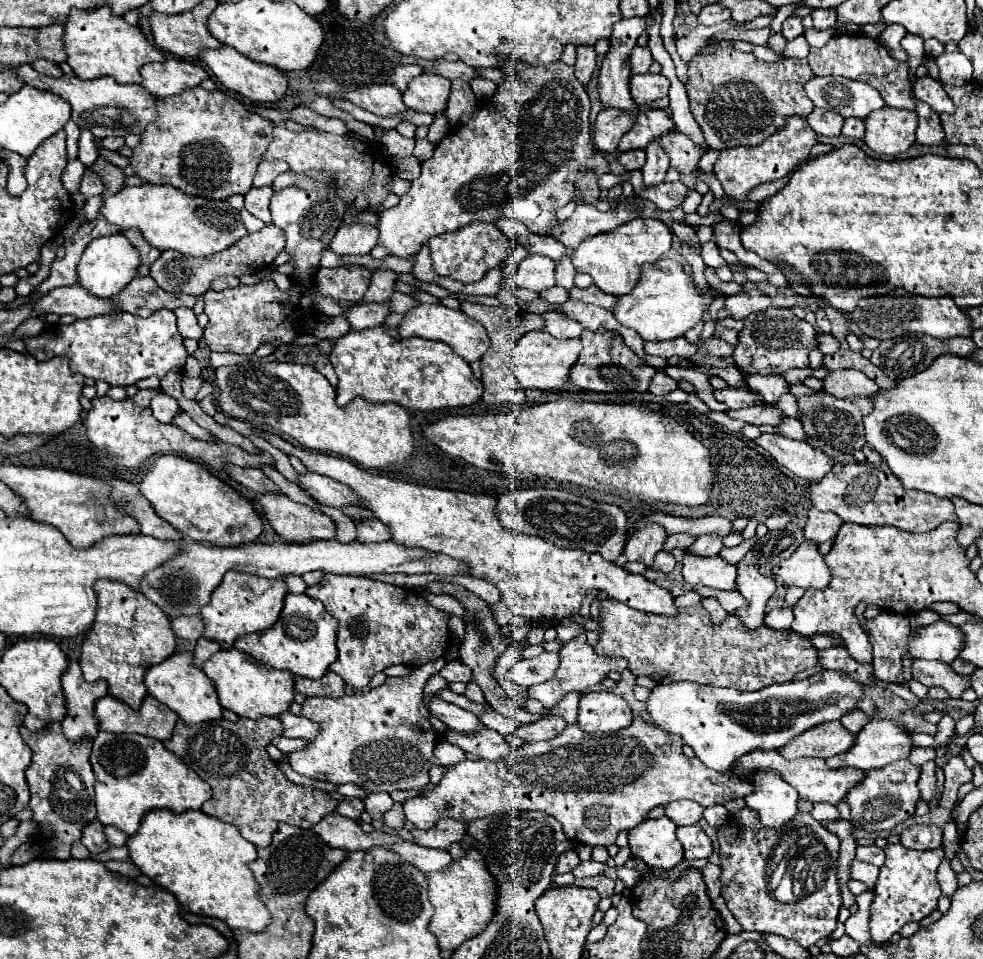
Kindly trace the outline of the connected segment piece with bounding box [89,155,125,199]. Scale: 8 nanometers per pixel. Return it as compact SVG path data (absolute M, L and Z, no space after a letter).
M101 155L97 157L97 161L89 167L95 175L99 175L99 179L101 179L101 183L105 185L105 191L103 191L103 199L107 197L107 195L113 195L113 193L119 193L123 187L125 187L125 173L123 173L123 169L119 169L119 167L115 167L111 161L107 161L107 159L103 159Z

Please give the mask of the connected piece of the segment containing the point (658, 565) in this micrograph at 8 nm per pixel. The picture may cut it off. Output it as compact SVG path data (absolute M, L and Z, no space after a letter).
M661 551L661 553L655 557L655 563L653 563L653 569L655 569L655 571L671 573L673 567L675 567L675 557L673 557L669 551Z

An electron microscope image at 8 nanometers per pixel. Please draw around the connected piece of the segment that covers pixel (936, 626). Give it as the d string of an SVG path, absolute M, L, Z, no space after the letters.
M937 621L909 635L909 655L917 659L953 663L963 649L963 631L947 621Z

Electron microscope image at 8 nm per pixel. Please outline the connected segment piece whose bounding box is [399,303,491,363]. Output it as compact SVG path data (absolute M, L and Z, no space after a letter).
M421 303L421 305L413 307L405 315L403 323L399 325L399 335L401 337L423 337L423 339L431 339L431 341L443 341L453 351L457 351L457 355L461 355L467 363L479 361L491 345L489 335L487 335L485 327L479 321L467 317L463 311L453 311L453 309L449 309L441 303L437 303L437 305Z

